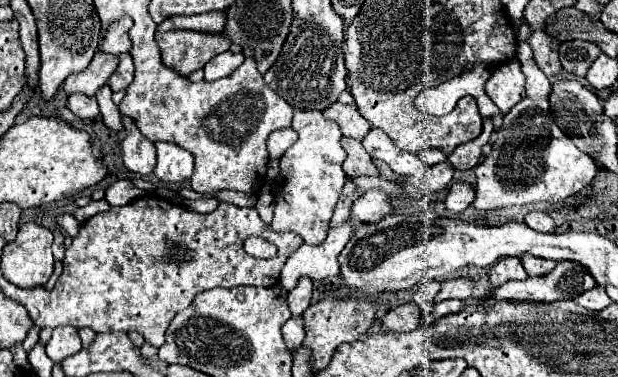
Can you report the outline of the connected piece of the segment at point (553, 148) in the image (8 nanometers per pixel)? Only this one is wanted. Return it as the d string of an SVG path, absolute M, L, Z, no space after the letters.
M528 42L517 45L517 59L527 77L527 95L503 117L503 125L497 129L497 139L491 145L491 153L481 165L475 167L477 197L473 207L479 211L493 211L537 201L565 201L567 197L585 189L597 173L593 159L579 151L549 115L551 81L543 71L539 71Z

